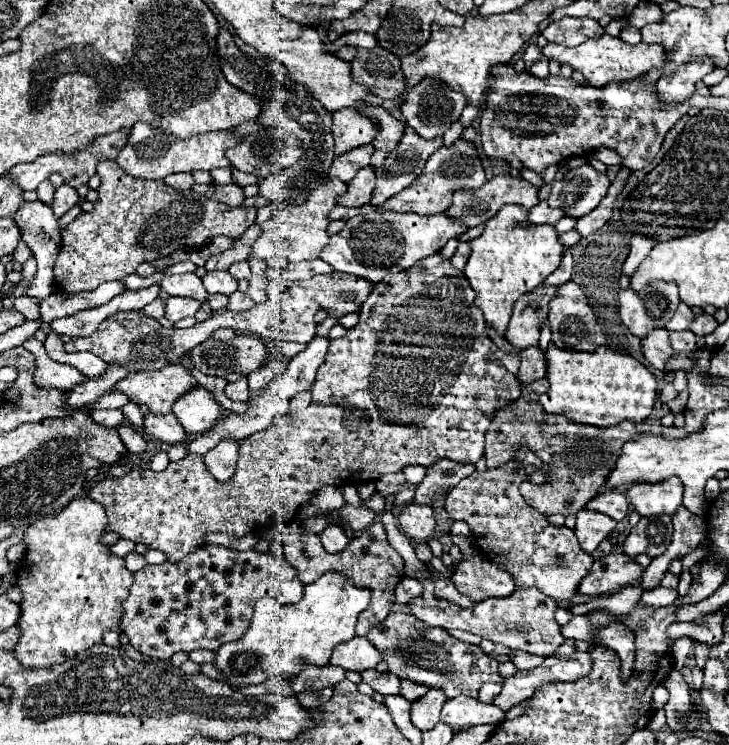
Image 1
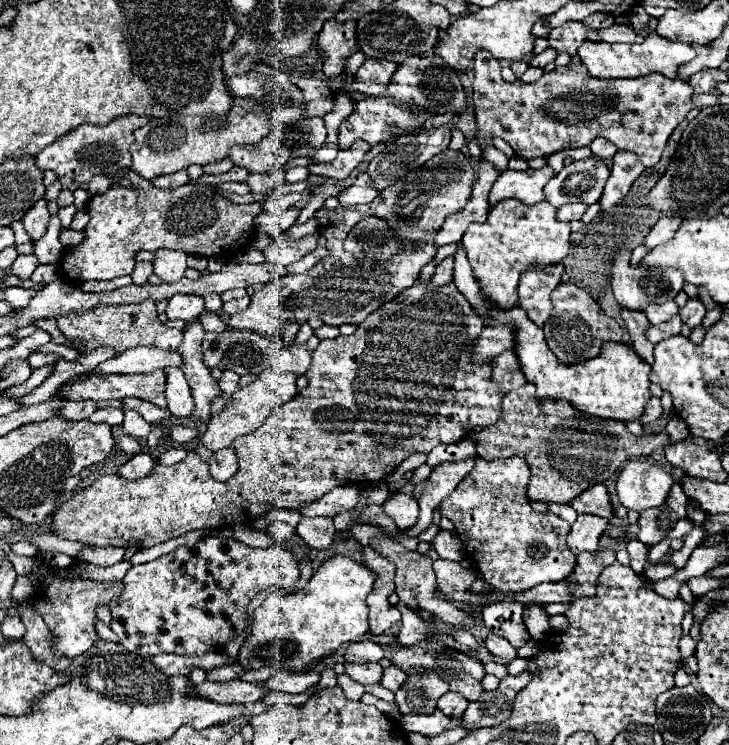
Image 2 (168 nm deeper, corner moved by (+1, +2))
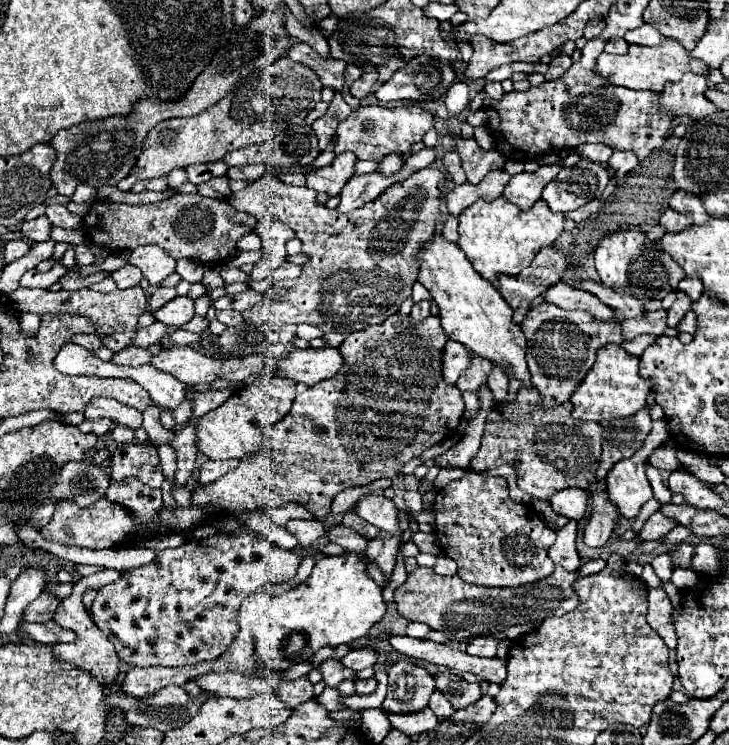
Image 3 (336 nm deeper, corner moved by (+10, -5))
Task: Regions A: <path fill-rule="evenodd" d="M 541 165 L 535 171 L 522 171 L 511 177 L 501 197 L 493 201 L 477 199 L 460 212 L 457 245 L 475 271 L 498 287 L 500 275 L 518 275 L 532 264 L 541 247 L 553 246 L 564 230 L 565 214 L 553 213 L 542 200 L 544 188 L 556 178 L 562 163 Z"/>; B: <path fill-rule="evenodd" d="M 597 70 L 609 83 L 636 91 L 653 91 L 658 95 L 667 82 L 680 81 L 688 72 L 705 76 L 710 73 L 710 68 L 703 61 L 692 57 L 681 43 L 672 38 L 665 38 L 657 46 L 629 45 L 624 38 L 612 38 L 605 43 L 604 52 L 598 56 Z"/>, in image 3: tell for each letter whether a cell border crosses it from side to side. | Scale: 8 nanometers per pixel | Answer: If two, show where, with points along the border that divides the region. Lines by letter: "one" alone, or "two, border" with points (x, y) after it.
A: two, border (501, 197), (503, 196), (513, 202), (521, 210), (529, 208), (541, 198)
B: two, border (629, 45), (624, 54), (604, 52)

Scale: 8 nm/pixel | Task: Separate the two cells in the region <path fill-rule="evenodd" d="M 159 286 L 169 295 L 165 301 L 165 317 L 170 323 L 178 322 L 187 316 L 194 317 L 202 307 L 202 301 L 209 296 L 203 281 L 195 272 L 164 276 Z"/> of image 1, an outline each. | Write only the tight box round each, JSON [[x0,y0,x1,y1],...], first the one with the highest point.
[[159,272,209,301],[165,297,202,323]]

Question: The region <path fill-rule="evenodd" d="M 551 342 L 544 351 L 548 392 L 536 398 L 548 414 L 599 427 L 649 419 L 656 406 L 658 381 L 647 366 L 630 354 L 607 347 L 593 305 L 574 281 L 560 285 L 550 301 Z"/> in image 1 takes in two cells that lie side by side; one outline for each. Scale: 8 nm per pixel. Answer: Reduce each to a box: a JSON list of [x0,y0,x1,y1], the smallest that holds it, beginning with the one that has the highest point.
[[547,281,607,353],[536,342,658,427]]

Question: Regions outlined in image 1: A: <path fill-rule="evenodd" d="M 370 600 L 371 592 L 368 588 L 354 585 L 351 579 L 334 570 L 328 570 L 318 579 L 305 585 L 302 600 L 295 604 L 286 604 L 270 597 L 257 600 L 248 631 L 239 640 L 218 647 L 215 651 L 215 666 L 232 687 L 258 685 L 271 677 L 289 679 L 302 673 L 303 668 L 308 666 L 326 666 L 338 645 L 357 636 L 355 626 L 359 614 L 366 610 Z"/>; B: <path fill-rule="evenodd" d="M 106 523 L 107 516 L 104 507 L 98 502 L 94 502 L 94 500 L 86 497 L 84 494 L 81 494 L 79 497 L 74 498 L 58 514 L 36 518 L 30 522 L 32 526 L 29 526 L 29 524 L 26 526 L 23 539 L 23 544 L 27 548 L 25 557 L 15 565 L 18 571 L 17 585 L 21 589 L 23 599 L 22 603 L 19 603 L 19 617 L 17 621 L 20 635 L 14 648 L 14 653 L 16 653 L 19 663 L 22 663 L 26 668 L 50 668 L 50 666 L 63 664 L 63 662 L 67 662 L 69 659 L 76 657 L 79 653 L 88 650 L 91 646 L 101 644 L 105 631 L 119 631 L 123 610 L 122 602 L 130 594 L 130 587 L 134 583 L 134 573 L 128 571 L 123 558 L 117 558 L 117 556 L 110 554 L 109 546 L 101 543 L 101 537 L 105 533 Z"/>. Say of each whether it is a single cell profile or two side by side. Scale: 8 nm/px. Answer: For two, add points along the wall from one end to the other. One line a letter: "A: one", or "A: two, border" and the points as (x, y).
A: one
B: one

